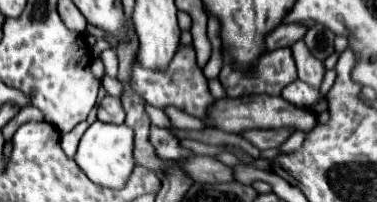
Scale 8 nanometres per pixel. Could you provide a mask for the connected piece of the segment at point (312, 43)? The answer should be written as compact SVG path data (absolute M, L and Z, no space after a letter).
M313 25L307 35L303 37L303 41L307 43L307 49L311 51L311 55L315 55L317 59L327 59L335 49L333 49L333 41L335 41L335 33L329 31L323 25Z

